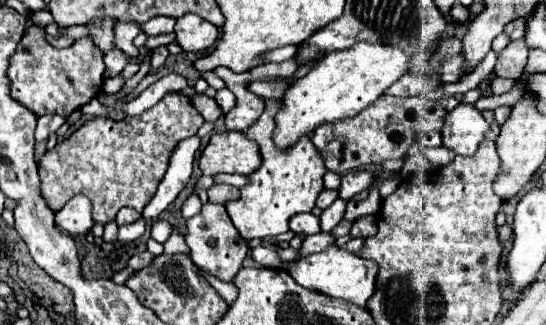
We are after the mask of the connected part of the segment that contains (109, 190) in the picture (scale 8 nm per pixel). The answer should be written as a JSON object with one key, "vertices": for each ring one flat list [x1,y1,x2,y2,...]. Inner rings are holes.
{"vertices":[[176,92,166,94,146,112,128,116,120,122,112,122,106,116,96,116,40,158,40,194,54,212,62,210,72,196,84,194,92,202,94,222,100,224,112,222,116,212,124,206,142,212,156,194,178,142,194,136,202,124,204,118,190,104,188,96]]}

